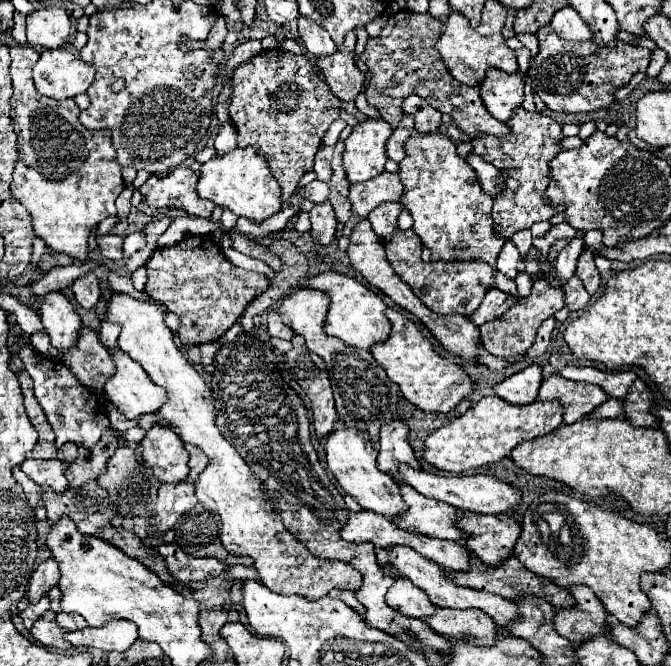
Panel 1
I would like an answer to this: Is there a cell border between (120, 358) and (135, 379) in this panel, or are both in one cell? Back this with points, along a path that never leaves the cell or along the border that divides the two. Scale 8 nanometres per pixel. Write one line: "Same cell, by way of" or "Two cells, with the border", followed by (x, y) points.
Same cell, by way of (123, 371)

